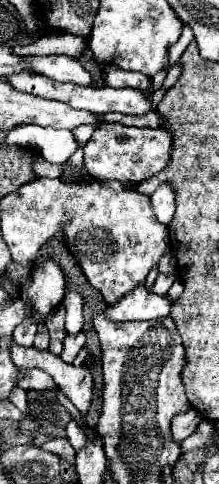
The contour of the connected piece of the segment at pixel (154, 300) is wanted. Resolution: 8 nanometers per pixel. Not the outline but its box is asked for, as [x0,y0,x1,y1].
[103,285,171,321]

